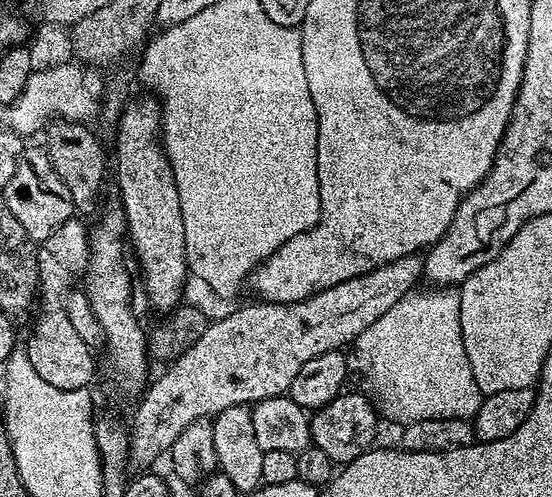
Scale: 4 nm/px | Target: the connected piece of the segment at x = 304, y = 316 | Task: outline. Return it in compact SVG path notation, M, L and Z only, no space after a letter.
M420 254L408 255L366 275L323 289L298 303L256 301L222 319L214 318L199 341L170 362L164 368L166 371L144 388L131 424L128 466L137 473L148 472L160 455L172 449L175 437L187 425L232 407L286 394L307 361L328 351L348 348L367 325L375 325L395 301L414 290L420 284L417 282L422 282L424 270L425 261Z

